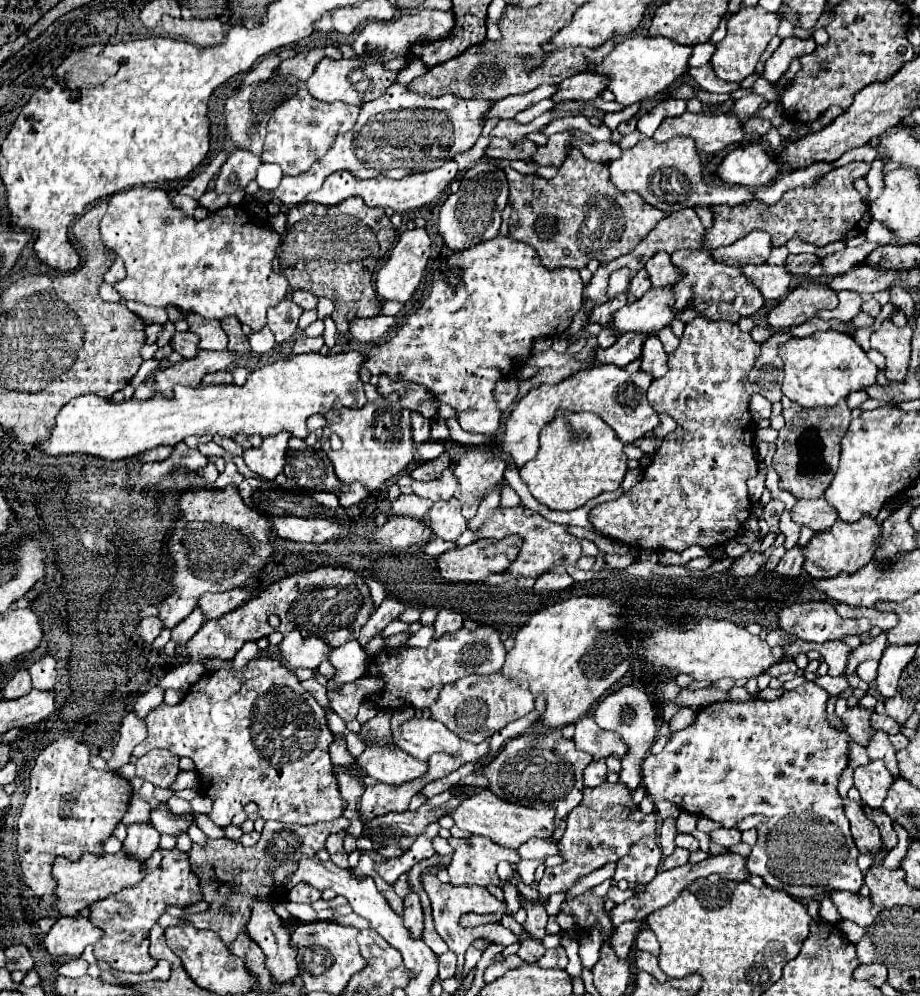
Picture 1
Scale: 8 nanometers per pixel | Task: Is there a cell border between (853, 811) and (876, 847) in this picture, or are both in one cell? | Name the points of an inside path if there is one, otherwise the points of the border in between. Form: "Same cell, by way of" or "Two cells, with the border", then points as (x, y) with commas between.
Same cell, by way of (862, 829)

